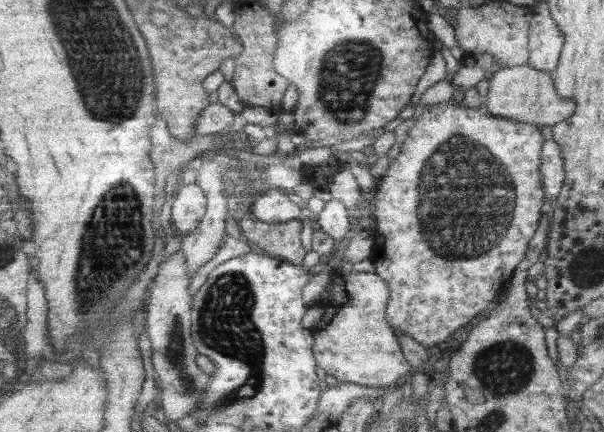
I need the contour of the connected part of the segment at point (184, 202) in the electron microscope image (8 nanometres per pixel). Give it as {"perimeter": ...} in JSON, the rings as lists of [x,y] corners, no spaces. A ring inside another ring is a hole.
{"perimeter":[[[198,181],[191,185],[181,184],[174,199],[172,223],[176,226],[177,236],[188,236],[199,230],[209,207],[207,192]]]}

